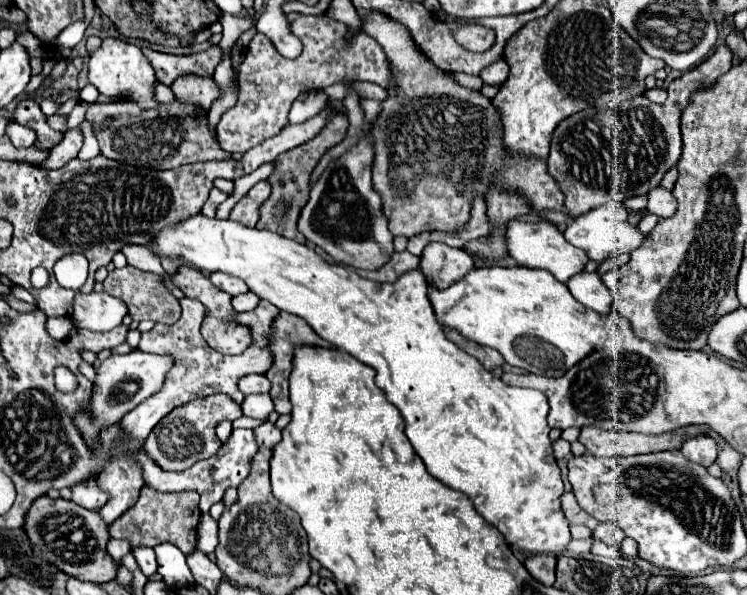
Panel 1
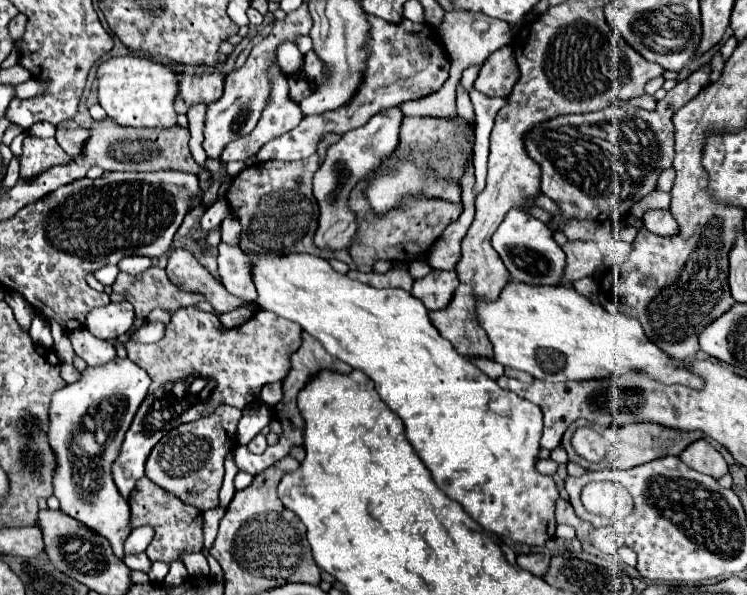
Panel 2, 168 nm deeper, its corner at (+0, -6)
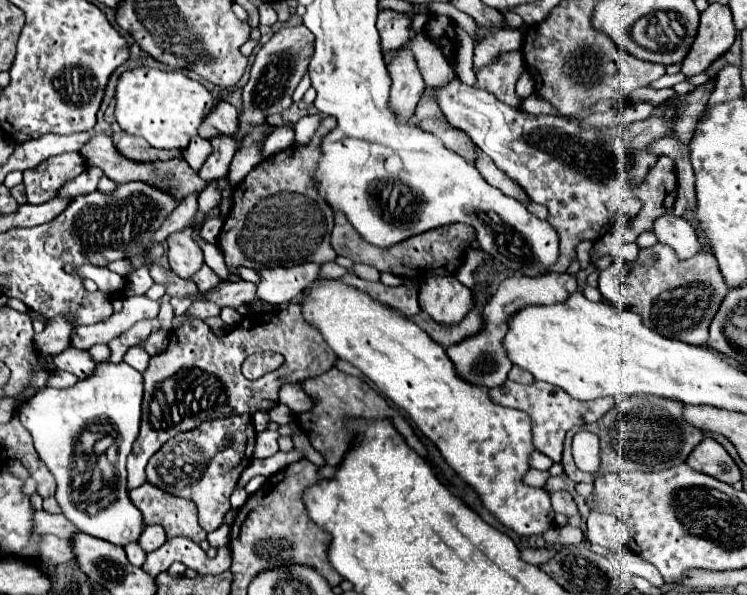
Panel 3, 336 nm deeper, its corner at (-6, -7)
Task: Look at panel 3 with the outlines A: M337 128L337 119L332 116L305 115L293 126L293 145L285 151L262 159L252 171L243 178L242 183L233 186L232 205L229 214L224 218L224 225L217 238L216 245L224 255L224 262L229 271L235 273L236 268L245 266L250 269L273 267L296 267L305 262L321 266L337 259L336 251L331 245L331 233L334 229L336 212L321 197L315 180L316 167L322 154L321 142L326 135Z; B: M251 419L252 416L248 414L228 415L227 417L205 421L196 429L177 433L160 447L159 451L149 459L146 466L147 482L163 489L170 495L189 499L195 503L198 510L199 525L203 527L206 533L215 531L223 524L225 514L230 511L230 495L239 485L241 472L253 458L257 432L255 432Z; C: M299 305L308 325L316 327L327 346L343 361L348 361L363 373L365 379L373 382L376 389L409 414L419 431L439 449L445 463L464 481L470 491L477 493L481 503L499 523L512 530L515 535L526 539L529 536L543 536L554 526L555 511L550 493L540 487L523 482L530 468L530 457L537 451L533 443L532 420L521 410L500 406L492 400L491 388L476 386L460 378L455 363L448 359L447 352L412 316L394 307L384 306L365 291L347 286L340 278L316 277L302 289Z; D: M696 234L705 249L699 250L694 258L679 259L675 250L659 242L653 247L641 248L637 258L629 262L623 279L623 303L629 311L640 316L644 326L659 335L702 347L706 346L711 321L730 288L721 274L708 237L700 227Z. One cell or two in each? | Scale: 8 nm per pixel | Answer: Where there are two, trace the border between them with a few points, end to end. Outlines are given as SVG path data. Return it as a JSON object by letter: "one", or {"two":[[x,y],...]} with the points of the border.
{"A":{"two":[[326,116],[318,125],[307,144],[294,144]]},"B":"one","C":"one","D":"one"}

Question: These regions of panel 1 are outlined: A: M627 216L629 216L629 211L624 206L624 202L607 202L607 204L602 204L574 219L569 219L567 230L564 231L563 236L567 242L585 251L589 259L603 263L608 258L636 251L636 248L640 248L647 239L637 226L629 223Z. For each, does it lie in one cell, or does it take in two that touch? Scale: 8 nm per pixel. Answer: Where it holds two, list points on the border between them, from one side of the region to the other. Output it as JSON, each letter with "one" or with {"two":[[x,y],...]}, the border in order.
{"A":"one"}

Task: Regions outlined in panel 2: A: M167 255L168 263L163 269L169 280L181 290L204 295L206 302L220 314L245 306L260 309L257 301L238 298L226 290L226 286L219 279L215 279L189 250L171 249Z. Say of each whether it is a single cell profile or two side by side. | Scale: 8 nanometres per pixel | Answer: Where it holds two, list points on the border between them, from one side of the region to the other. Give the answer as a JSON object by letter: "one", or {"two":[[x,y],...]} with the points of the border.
{"A":"one"}

